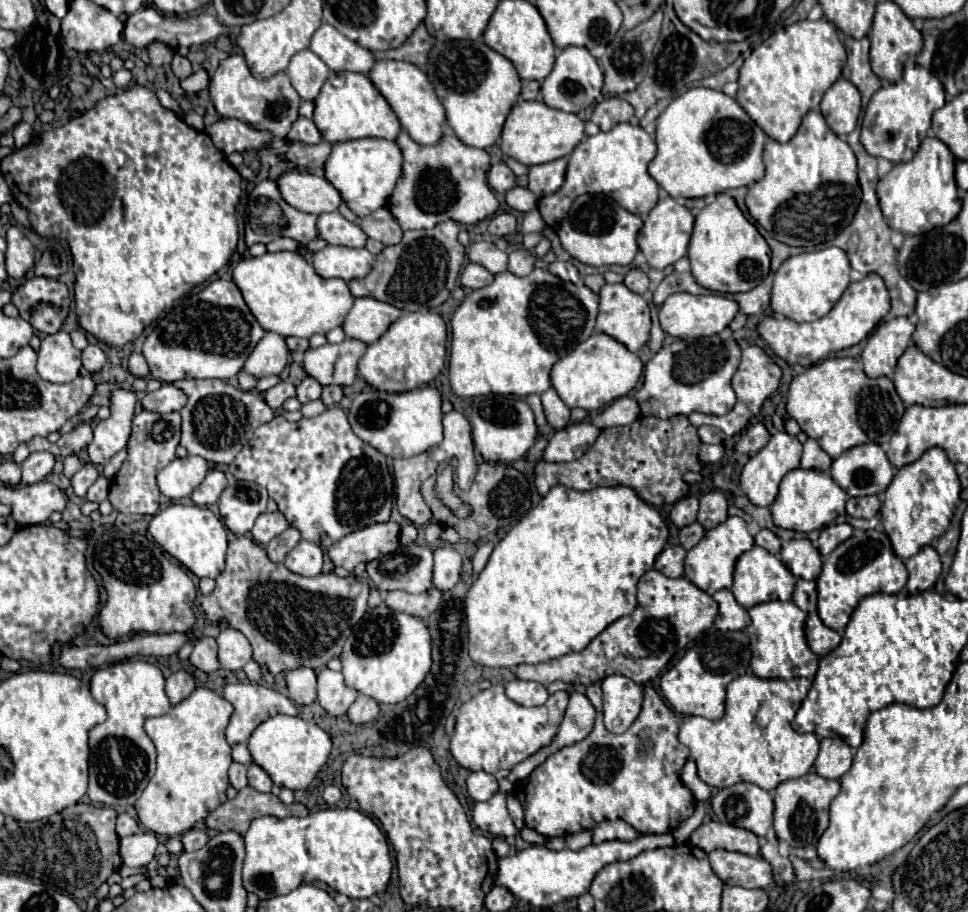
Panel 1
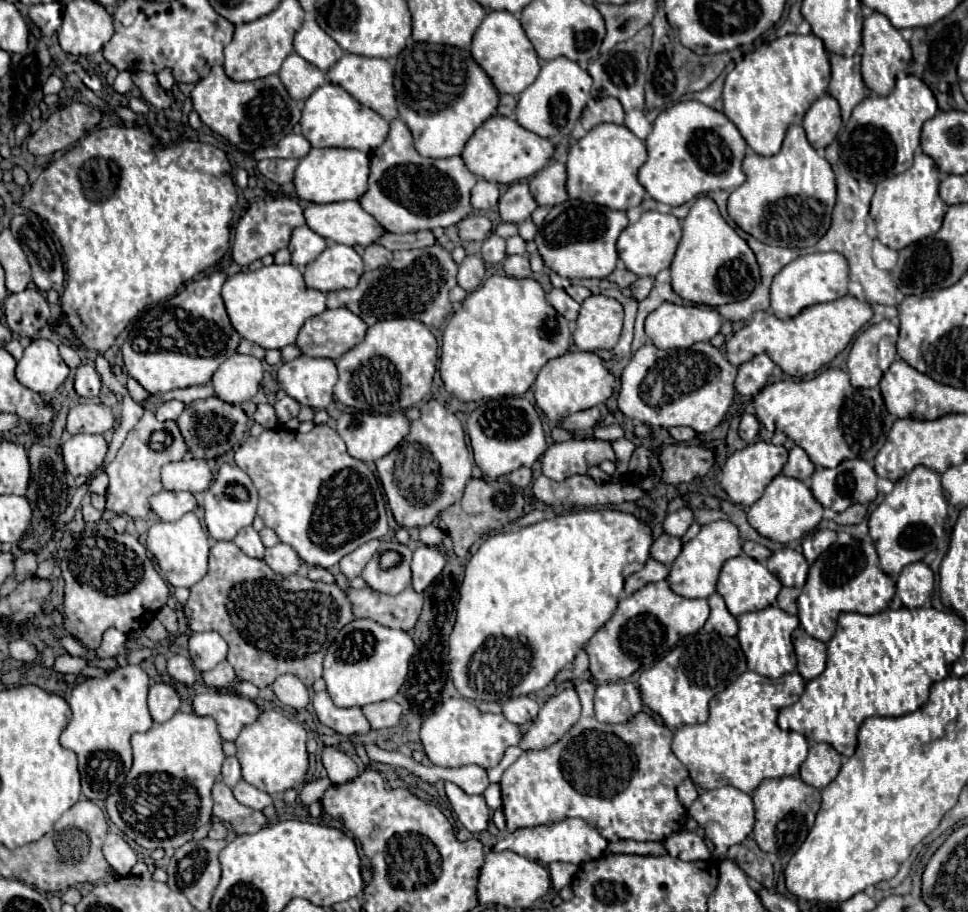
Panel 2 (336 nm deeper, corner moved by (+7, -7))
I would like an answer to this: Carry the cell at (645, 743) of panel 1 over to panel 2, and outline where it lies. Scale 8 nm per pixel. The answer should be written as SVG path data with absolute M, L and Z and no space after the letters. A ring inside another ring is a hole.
M591 681L575 683L583 709L579 721L567 731L567 735L563 735L563 739L539 751L523 751L521 757L503 773L501 797L507 831L513 833L521 827L549 825L567 817L579 817L595 827L607 841L663 841L671 833L683 829L687 821L687 811L677 799L677 783L687 779L687 769L671 751L673 733L667 727L657 725L647 713L635 715L627 725L599 723L593 711L593 687L595 685Z

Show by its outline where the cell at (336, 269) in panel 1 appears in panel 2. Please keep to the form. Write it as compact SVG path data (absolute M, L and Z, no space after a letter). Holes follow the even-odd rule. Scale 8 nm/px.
M331 243L313 263L305 267L303 275L307 287L323 293L351 289L363 275L363 259L353 247Z

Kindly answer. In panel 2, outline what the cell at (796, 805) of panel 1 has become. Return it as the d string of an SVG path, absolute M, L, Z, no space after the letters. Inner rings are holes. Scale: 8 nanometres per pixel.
M781 777L781 779L763 779L763 783L751 795L755 805L755 827L753 839L765 853L777 857L791 857L801 843L805 841L809 829L813 827L815 815L819 811L821 793L815 787L809 787L799 777Z

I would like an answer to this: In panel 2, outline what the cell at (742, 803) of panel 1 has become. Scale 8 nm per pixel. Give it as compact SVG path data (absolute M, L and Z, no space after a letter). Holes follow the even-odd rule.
M725 785L725 787L719 787L719 789L711 789L711 791L705 791L703 795L699 795L693 801L693 805L687 809L687 815L691 819L695 819L699 823L699 827L703 827L705 837L711 839L711 843L715 845L715 849L711 853L713 859L725 857L727 849L731 845L741 843L753 831L753 825L755 825L751 795L739 791L739 789L731 787L731 785Z

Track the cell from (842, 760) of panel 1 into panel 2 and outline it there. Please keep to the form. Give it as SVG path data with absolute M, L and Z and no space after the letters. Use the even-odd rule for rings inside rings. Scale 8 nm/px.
M811 743L809 755L803 761L799 773L807 785L823 789L837 777L839 767L841 755L829 743Z

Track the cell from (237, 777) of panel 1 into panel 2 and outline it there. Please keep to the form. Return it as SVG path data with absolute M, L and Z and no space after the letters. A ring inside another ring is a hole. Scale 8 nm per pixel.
M225 757L221 775L223 775L223 783L227 787L235 787L235 783L239 783L239 779L241 779L241 767L239 767L237 757Z

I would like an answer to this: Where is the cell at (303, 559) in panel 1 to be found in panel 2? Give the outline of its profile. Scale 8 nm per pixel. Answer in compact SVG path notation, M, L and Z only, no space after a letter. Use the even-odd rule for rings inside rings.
M277 543L271 549L265 549L263 561L279 575L293 575L297 573L297 567L301 563L299 555L285 543Z

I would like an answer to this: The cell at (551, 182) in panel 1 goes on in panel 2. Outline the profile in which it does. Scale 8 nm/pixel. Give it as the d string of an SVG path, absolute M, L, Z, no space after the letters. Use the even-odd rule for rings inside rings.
M553 161L529 181L531 195L535 197L535 201L541 207L559 205L559 203L567 201L567 197L569 197L567 189L565 189L565 181L567 181L565 165L559 161Z

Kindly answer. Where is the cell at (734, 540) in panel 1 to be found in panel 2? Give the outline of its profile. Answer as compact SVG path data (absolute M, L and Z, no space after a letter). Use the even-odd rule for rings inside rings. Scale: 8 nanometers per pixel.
M713 521L709 525L703 525L701 531L695 535L695 539L691 539L689 543L683 545L679 557L671 565L667 583L681 597L693 597L693 599L709 597L711 593L715 593L717 577L719 577L723 563L737 555L741 555L739 529L731 521Z

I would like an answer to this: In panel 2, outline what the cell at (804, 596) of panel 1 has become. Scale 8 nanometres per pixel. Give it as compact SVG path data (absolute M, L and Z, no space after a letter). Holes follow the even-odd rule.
M783 587L781 591L779 591L779 595L777 595L777 605L783 609L783 611L787 611L787 613L791 613L791 615L797 615L797 597L799 597L799 589L797 587Z

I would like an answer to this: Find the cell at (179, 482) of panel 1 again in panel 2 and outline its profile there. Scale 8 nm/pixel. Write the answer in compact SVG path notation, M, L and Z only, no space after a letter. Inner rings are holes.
M183 459L177 463L167 463L161 471L161 481L167 491L205 491L213 475L205 459Z

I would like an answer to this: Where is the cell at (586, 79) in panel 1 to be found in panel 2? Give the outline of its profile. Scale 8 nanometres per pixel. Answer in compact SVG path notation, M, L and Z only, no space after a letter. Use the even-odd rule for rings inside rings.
M557 57L553 61L547 61L541 65L537 81L519 95L519 101L515 107L515 115L517 115L515 121L527 131L533 131L539 137L545 137L551 141L567 137L589 99L591 83L593 83L591 75L583 71L575 61L567 57Z

